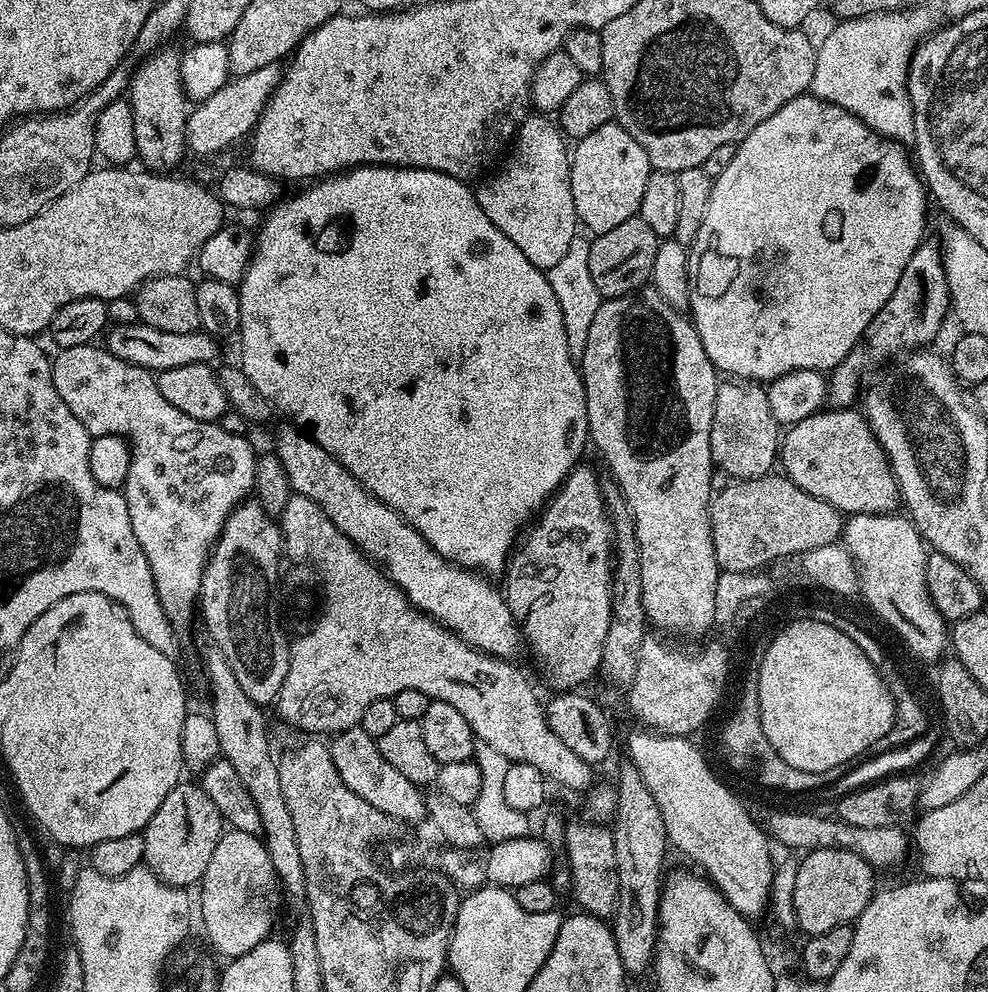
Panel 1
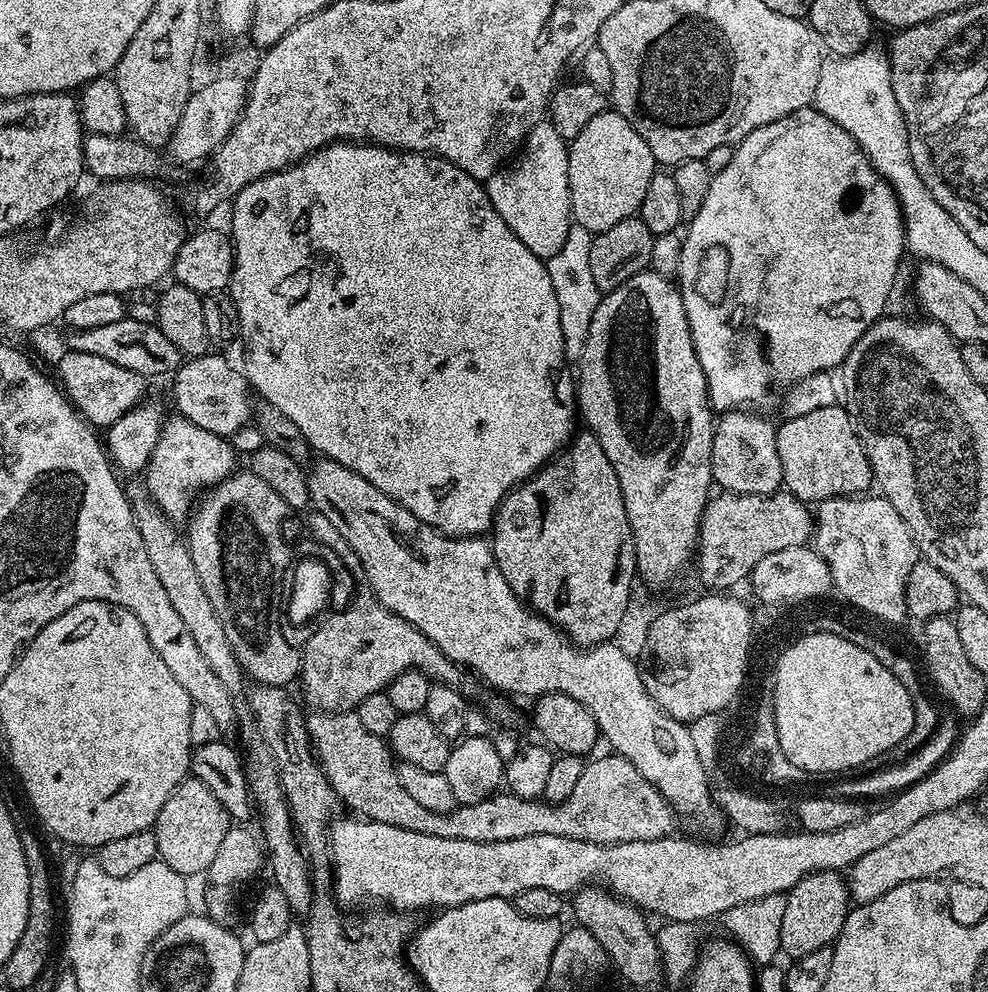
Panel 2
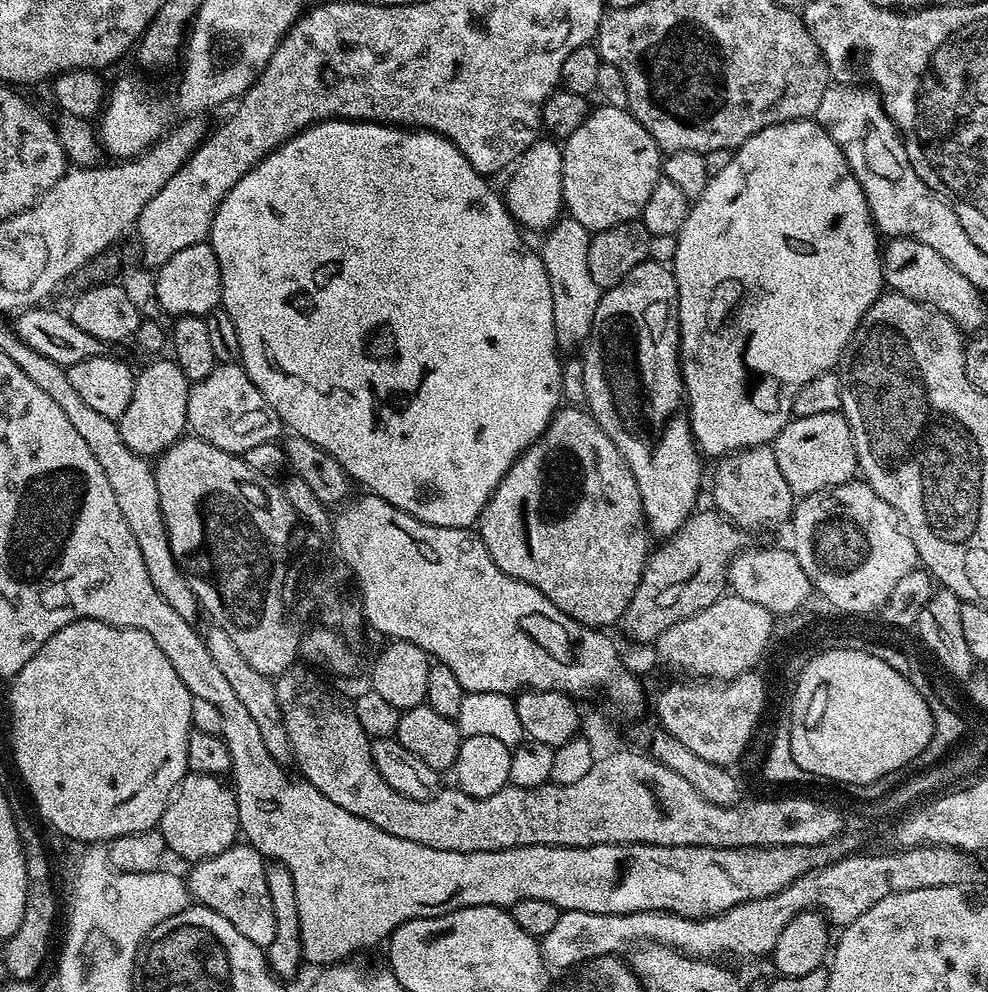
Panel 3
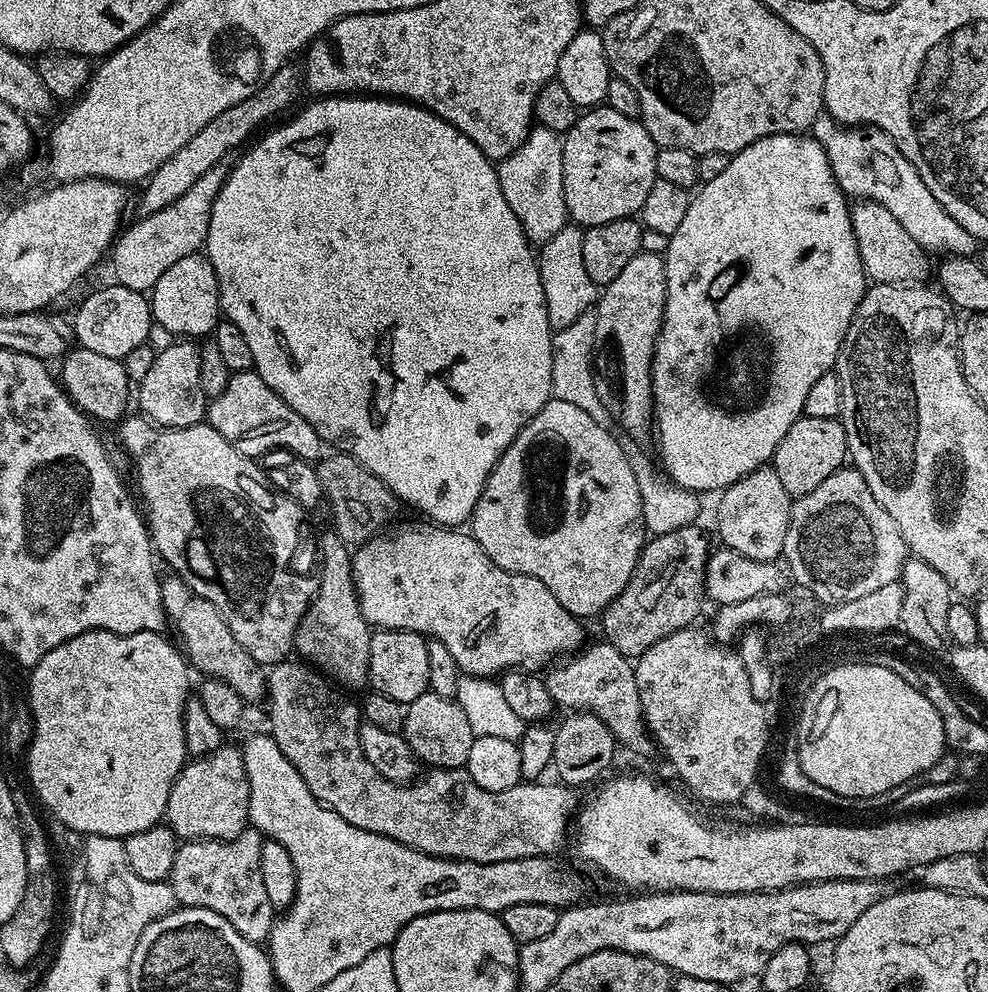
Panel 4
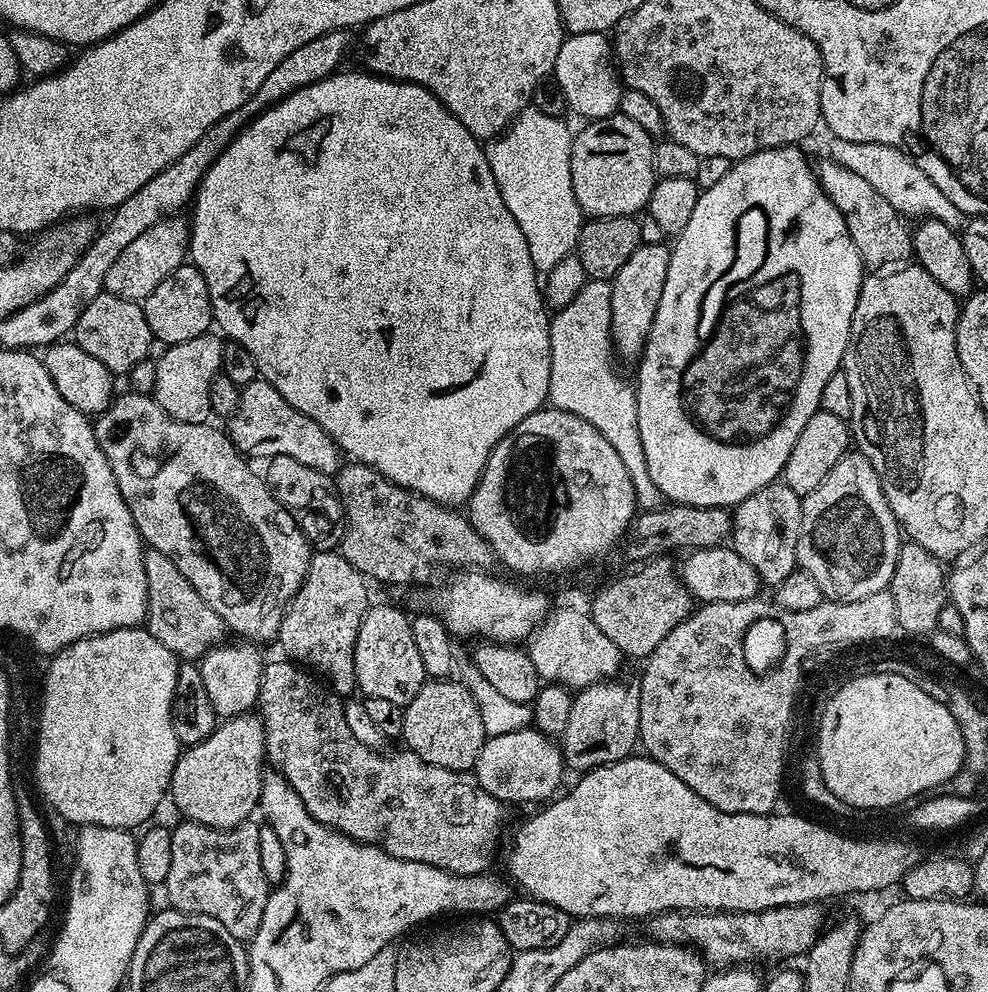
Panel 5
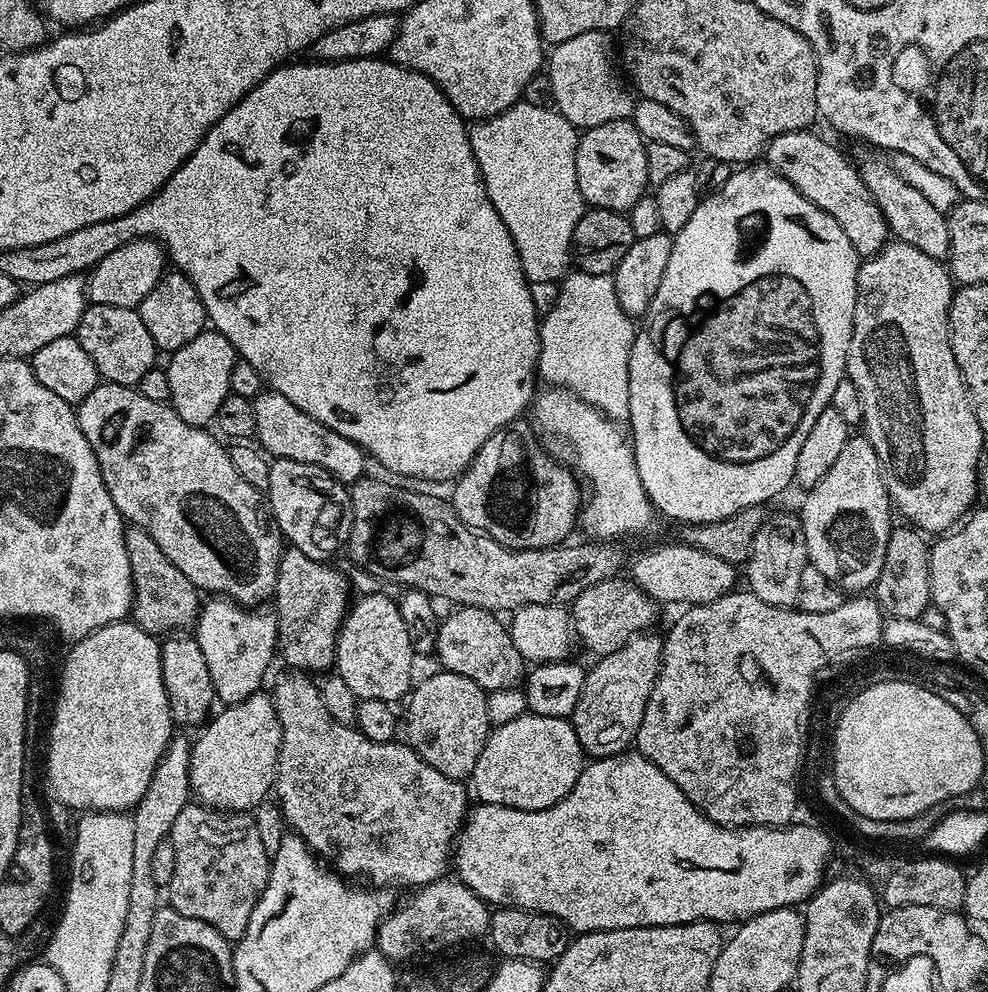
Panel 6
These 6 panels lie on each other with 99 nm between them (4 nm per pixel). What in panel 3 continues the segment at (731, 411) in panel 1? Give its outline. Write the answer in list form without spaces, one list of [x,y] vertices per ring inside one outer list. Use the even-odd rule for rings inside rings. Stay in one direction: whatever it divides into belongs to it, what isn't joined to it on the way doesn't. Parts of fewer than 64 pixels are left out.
[[[771,447],[742,448],[738,452],[730,452],[719,461],[716,473],[712,476],[712,500],[715,511],[731,520],[737,529],[768,528],[771,524],[780,524],[789,519],[794,507],[794,493],[786,486],[786,478],[782,478],[782,470],[778,470],[778,458],[774,458]]]

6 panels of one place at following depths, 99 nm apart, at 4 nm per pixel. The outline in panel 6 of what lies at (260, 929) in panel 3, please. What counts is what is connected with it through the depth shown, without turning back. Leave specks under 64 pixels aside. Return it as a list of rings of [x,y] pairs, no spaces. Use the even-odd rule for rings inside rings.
[[[190,802],[174,821],[170,839],[174,846],[174,878],[166,885],[167,903],[178,914],[186,914],[186,918],[198,918],[214,926],[229,942],[240,940],[262,890],[268,885],[270,854],[266,846],[262,846],[255,823],[244,814],[229,814]]]

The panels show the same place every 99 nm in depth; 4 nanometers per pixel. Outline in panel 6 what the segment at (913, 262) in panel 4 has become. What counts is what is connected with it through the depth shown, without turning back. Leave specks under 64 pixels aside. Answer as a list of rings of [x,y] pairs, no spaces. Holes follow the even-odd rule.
[[[815,131],[784,132],[774,137],[765,149],[765,161],[773,171],[799,190],[814,206],[826,210],[838,226],[842,226],[850,246],[861,258],[876,255],[884,247],[890,233],[886,218],[874,202],[870,190],[862,182],[859,169],[832,144],[814,134]]]

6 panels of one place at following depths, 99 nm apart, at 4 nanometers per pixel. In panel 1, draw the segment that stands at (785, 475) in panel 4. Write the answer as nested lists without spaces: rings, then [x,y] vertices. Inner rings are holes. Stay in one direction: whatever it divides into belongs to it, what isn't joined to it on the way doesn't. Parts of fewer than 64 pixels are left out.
[[[852,408],[821,410],[810,418],[791,425],[783,433],[782,443],[778,448],[778,460],[789,480],[793,480],[806,494],[814,494],[814,498],[822,498],[822,502],[830,502],[841,514],[892,514],[898,508],[898,489],[892,467],[888,461],[884,447],[872,433],[868,419],[863,411]]]

